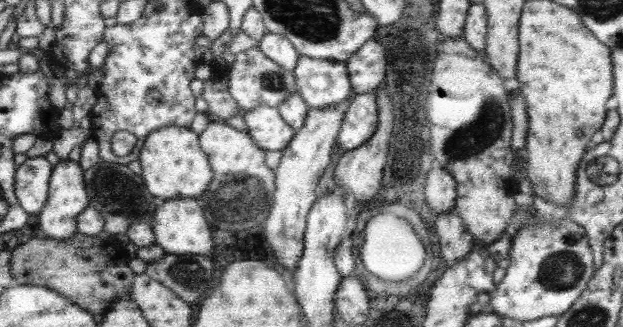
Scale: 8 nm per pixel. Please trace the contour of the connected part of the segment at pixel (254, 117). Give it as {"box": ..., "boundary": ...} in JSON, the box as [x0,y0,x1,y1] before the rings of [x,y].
{"box":[244,106,295,151],"boundary":[[[258,106],[244,115],[251,140],[265,151],[281,151],[292,141],[295,131],[280,116],[277,108]]]}

